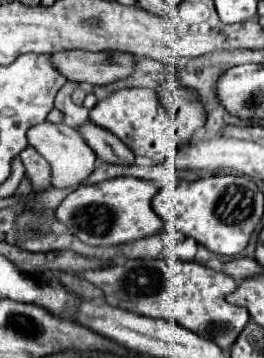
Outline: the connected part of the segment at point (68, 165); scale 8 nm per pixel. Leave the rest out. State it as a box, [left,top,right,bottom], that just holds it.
[26,120,96,188]

